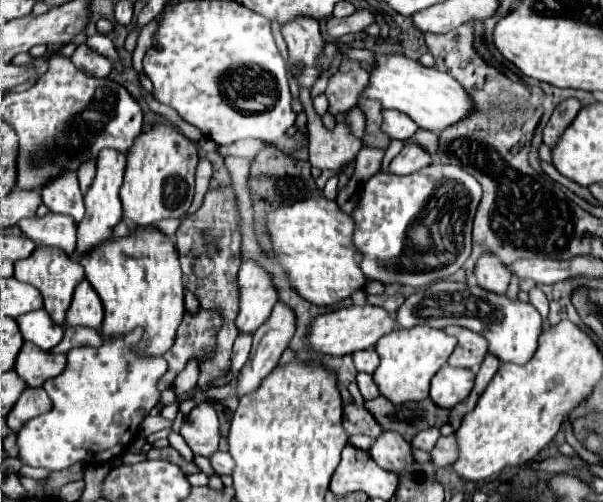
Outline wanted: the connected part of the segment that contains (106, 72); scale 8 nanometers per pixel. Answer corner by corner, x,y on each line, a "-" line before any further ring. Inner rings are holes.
78,46
76,52
72,54
74,66
78,66
82,72
96,76
96,78
108,78
112,72
112,62
96,52
92,52
86,46

